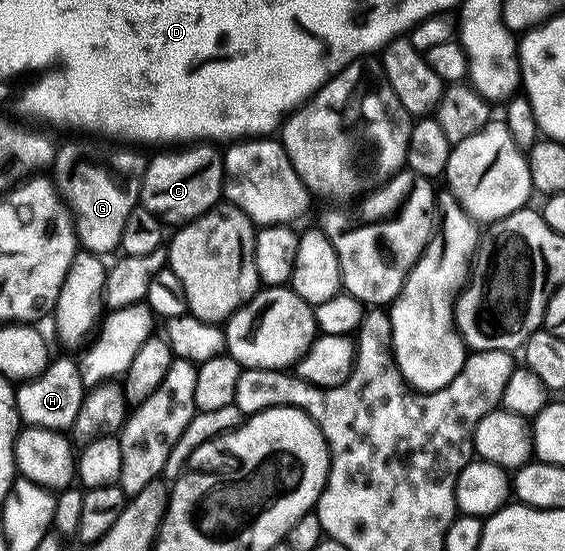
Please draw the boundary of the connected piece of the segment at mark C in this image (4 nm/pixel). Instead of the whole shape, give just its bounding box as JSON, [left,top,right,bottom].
[139,143,224,227]

